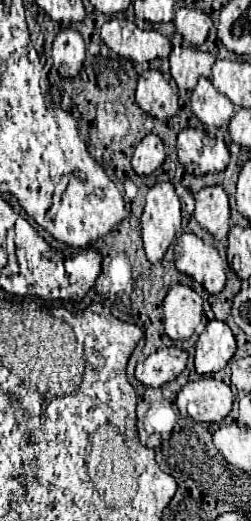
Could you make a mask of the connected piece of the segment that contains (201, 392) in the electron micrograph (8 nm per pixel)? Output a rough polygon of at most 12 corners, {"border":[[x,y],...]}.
{"border":[[203,377],[177,393],[197,423],[219,423],[233,405],[227,383]]}

